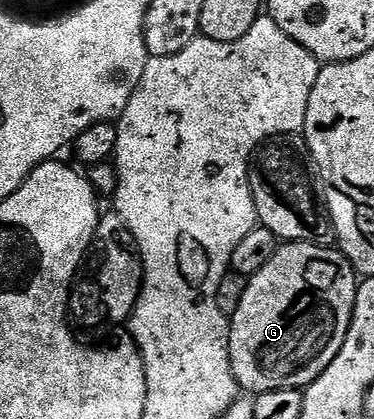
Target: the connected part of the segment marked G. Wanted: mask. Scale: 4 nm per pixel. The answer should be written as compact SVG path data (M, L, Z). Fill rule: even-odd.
M288 242L277 247L274 258L250 277L246 294L238 310L230 317L230 362L236 383L248 394L259 394L283 388L301 390L314 381L334 362L350 330L356 305L358 273L343 252L324 248L320 242Z

